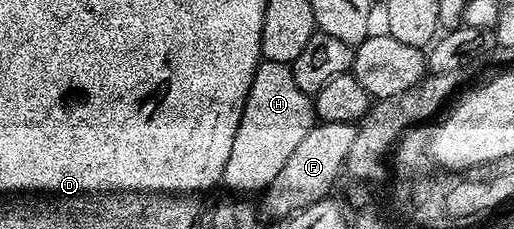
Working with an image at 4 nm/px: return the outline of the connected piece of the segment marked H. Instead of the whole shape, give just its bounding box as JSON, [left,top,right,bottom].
[222,61,314,194]

